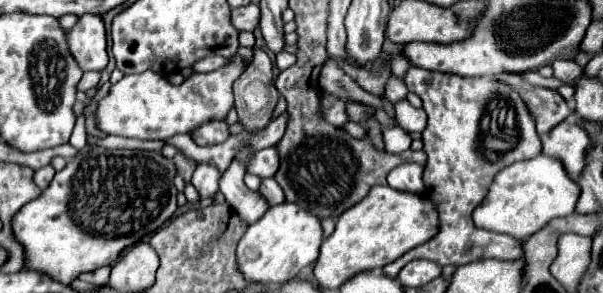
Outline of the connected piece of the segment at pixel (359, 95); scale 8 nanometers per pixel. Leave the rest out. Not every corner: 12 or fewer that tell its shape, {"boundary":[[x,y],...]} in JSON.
{"boundary":[[336,62],[322,66],[318,84],[344,102],[384,110],[382,100],[364,92]]}

